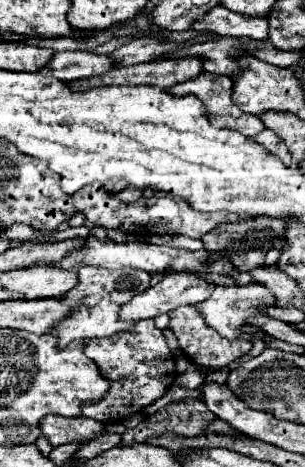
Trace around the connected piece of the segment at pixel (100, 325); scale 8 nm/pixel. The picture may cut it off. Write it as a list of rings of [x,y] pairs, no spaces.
[[[101,300],[95,306],[79,306],[69,318],[61,322],[53,334],[59,338],[59,348],[81,338],[109,338],[117,332],[131,330],[137,322],[125,322],[119,318],[119,306],[109,300]]]

